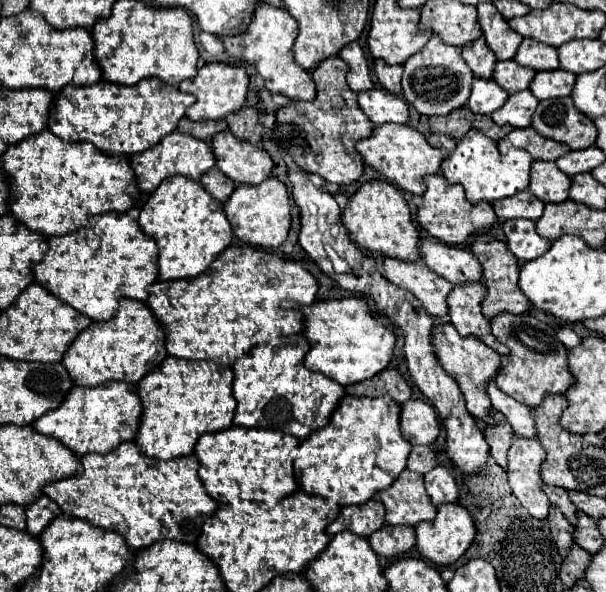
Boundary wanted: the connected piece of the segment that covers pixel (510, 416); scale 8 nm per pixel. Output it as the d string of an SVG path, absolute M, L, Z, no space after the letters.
M488 381L486 383L486 393L492 401L492 407L496 411L500 411L506 421L512 425L514 433L516 435L522 435L522 437L536 437L534 435L534 419L530 415L530 409L522 403L518 403L516 399L512 399L510 395L502 393L494 381Z

